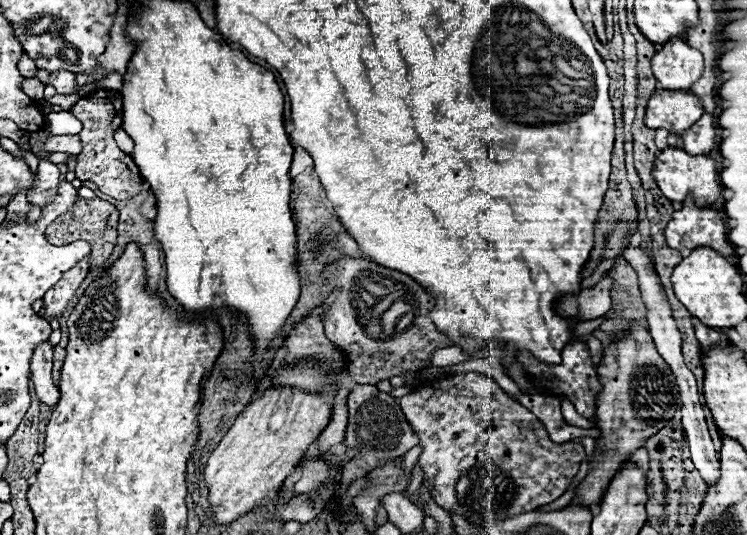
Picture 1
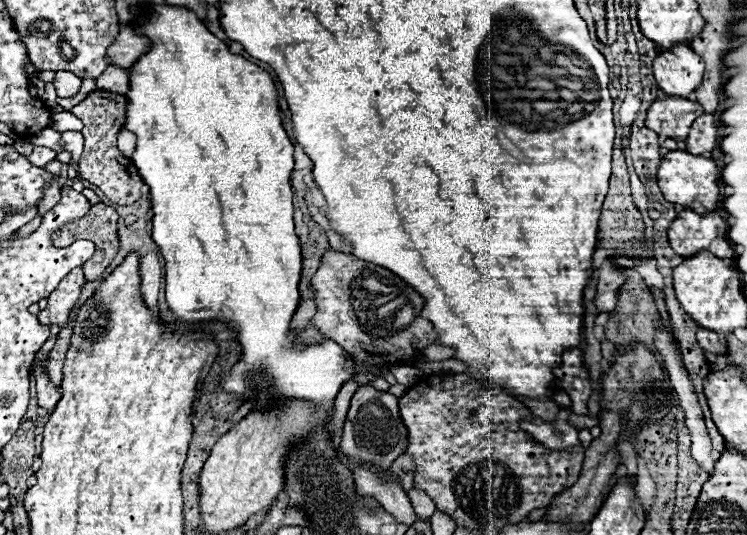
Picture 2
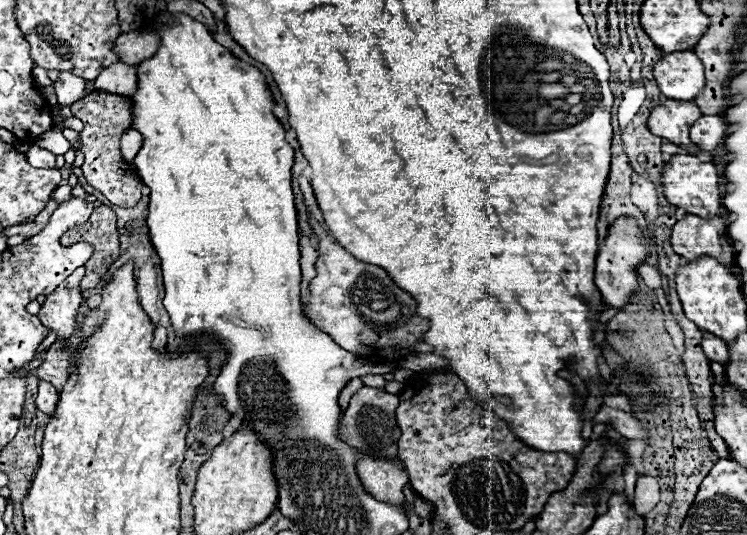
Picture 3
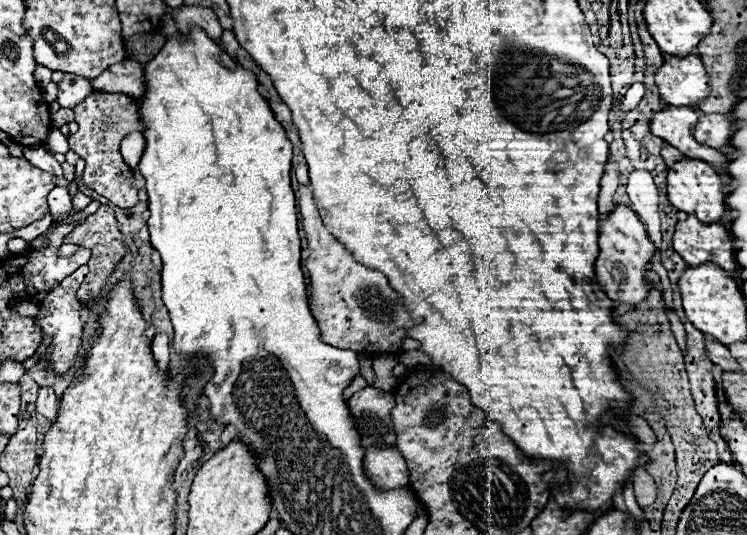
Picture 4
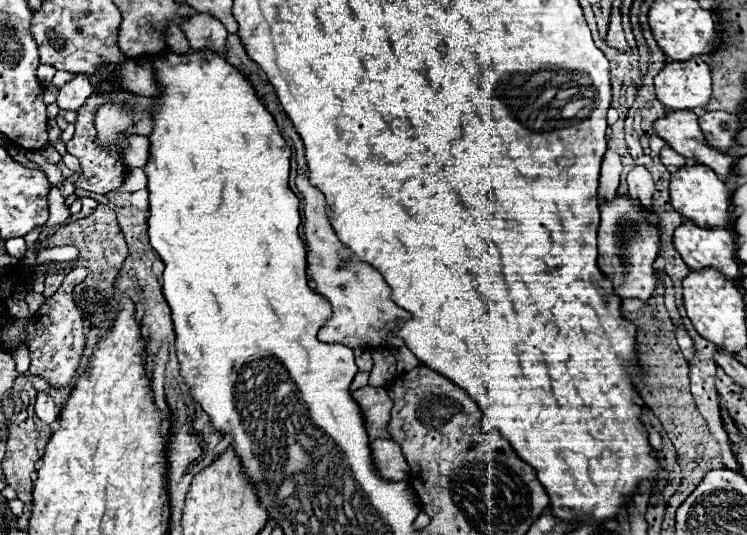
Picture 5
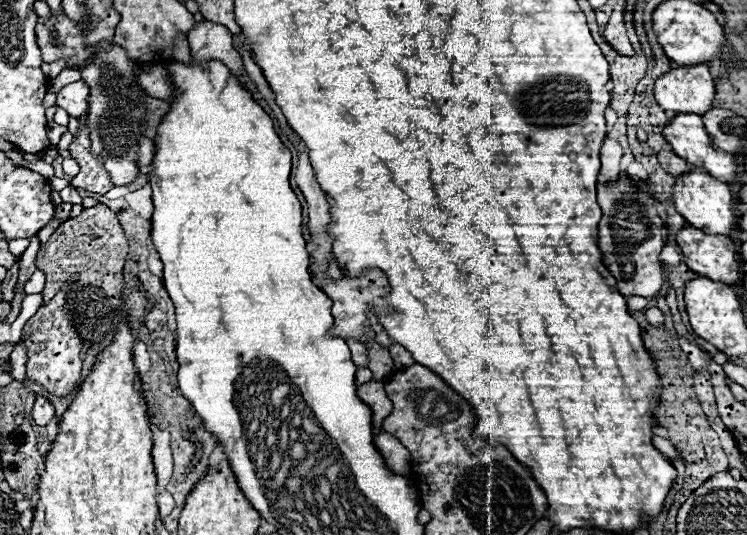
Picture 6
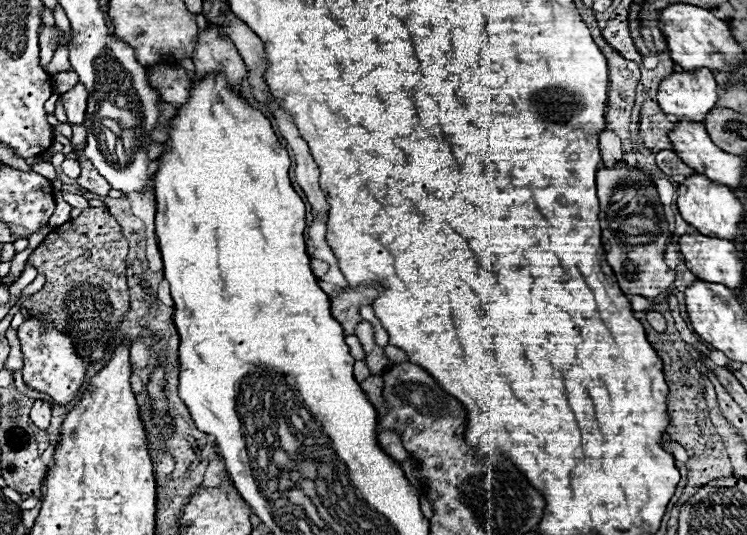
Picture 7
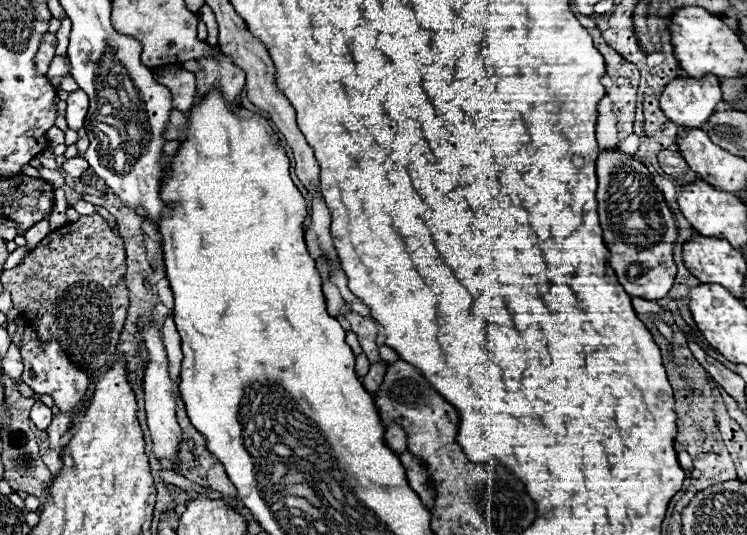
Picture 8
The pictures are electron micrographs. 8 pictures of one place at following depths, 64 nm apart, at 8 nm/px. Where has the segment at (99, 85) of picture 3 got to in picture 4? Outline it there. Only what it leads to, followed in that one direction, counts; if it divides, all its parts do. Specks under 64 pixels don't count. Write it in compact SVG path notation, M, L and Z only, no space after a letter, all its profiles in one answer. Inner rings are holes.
M124 60L106 68L96 80L92 80L94 90L114 90L140 98L144 94L144 74L142 64Z

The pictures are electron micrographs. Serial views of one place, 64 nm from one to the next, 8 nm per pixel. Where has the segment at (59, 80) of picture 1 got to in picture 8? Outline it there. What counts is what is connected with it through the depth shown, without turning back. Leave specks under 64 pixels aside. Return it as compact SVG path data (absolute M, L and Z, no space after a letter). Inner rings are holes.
M74 90L66 98L66 122L72 130L82 128L88 112L88 96L82 90Z

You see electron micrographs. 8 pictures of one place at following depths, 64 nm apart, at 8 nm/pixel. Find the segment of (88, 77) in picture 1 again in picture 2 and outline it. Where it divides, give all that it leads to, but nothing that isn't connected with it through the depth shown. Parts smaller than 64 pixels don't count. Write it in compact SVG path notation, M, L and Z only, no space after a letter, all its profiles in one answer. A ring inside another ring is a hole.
M120 24L118 28L120 30L118 30L114 42L110 44L106 58L110 60L112 66L130 68L138 60L138 56L142 56L142 52L148 50L150 40L144 36L136 36L130 26Z

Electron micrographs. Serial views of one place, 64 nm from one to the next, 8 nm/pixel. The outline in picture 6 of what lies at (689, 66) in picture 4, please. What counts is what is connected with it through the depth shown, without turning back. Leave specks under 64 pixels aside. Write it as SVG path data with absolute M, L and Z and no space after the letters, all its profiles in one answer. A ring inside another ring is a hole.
M706 64L674 66L656 80L654 96L664 110L704 114L712 108L714 78Z

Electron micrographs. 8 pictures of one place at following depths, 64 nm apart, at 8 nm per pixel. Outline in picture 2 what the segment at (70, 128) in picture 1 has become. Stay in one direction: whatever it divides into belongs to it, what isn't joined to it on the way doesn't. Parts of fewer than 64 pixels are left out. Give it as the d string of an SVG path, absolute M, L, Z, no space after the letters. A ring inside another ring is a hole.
M58 112L50 116L50 128L54 128L56 132L82 132L82 122L70 114L70 112Z

